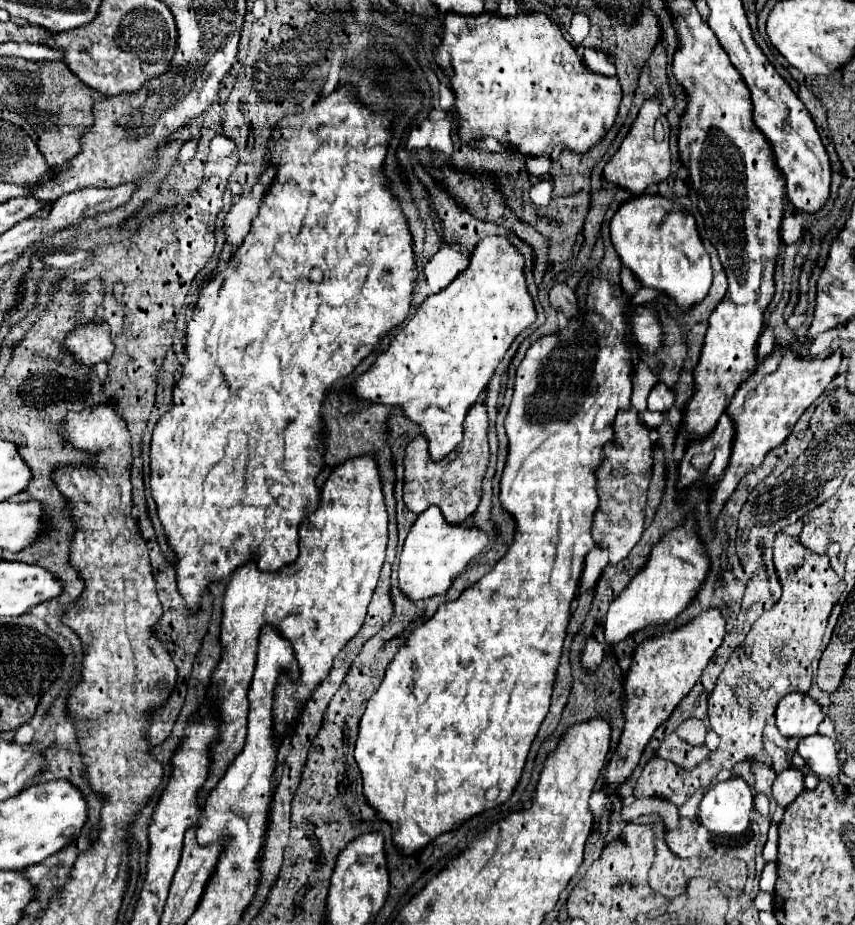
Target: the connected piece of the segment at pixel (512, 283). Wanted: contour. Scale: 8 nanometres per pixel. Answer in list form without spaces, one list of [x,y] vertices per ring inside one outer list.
[[[484,237],[470,253],[470,265],[460,271],[446,289],[428,297],[414,311],[410,321],[392,339],[388,351],[382,353],[376,363],[352,383],[348,395],[338,393],[342,403],[338,411],[348,415],[368,409],[370,405],[392,405],[400,409],[406,419],[420,427],[420,433],[428,441],[430,459],[442,461],[462,441],[462,423],[466,411],[486,389],[510,343],[534,321],[536,311],[524,281],[524,257],[504,237]]]

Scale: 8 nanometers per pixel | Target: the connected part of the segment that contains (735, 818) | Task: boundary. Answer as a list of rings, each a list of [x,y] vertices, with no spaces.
[[[730,777],[716,783],[700,801],[698,821],[716,835],[740,835],[750,825],[754,795],[744,779]]]

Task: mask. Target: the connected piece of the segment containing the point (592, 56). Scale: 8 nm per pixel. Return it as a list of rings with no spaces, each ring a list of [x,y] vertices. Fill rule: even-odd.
[[[586,49],[582,63],[584,63],[588,69],[592,69],[594,73],[604,73],[604,67],[614,67],[614,65],[608,61],[608,55],[602,53],[602,51],[596,51],[596,49]]]

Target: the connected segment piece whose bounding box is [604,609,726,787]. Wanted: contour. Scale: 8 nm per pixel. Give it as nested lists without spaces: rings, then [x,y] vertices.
[[[706,609],[686,625],[670,633],[650,637],[636,647],[632,657],[632,667],[626,677],[626,687],[624,687],[626,725],[620,743],[616,747],[616,753],[610,759],[608,767],[604,769],[606,785],[618,787],[630,777],[630,773],[638,765],[638,759],[646,743],[650,741],[654,731],[670,717],[670,713],[676,709],[682,697],[686,697],[690,689],[696,685],[710,657],[720,647],[724,635],[726,635],[726,619],[722,617],[720,609]]]

